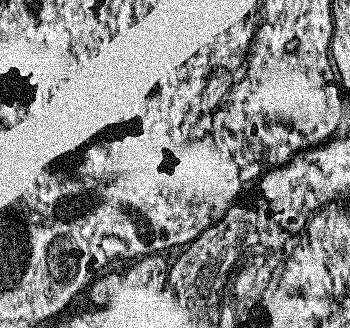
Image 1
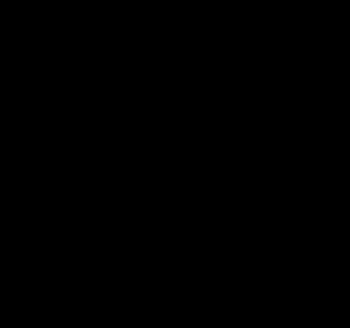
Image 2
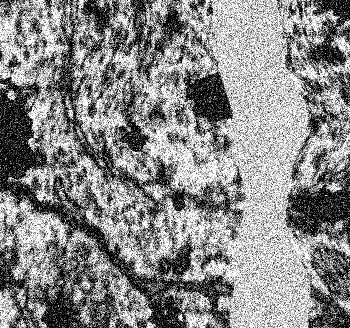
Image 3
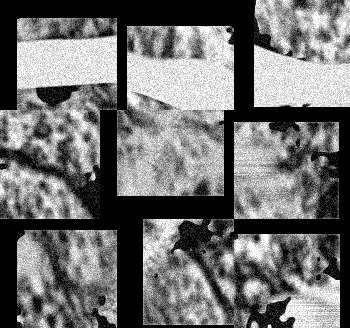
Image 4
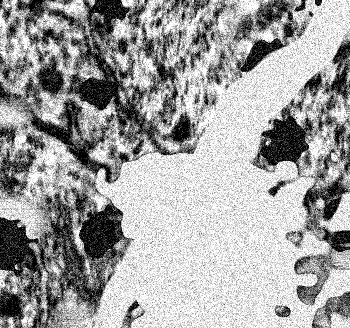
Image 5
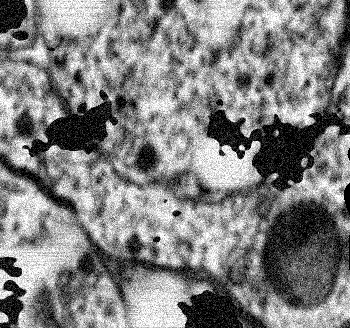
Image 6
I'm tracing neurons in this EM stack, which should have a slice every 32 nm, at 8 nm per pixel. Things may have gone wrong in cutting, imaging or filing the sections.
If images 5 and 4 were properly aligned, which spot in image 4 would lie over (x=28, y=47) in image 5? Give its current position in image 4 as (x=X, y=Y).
(x=21, y=114)

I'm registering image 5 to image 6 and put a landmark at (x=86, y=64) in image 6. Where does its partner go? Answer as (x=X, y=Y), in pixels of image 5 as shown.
(x=133, y=35)

